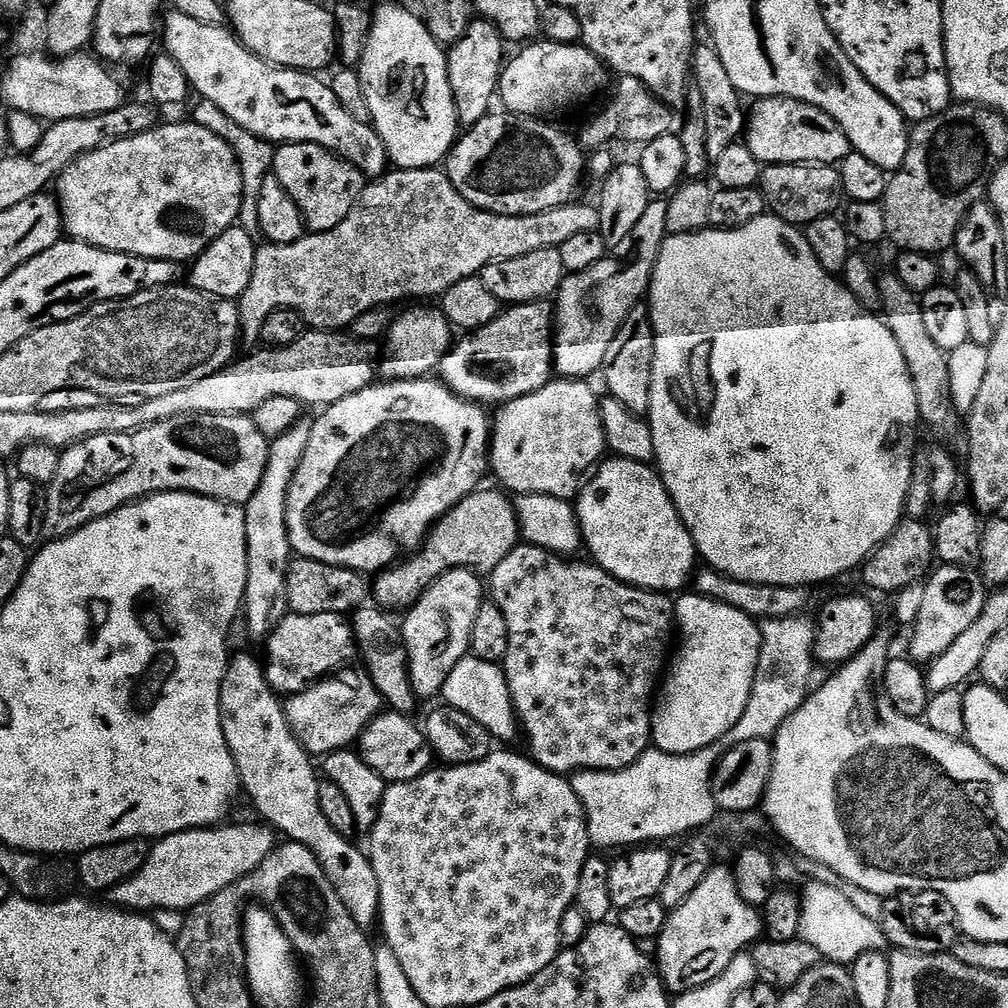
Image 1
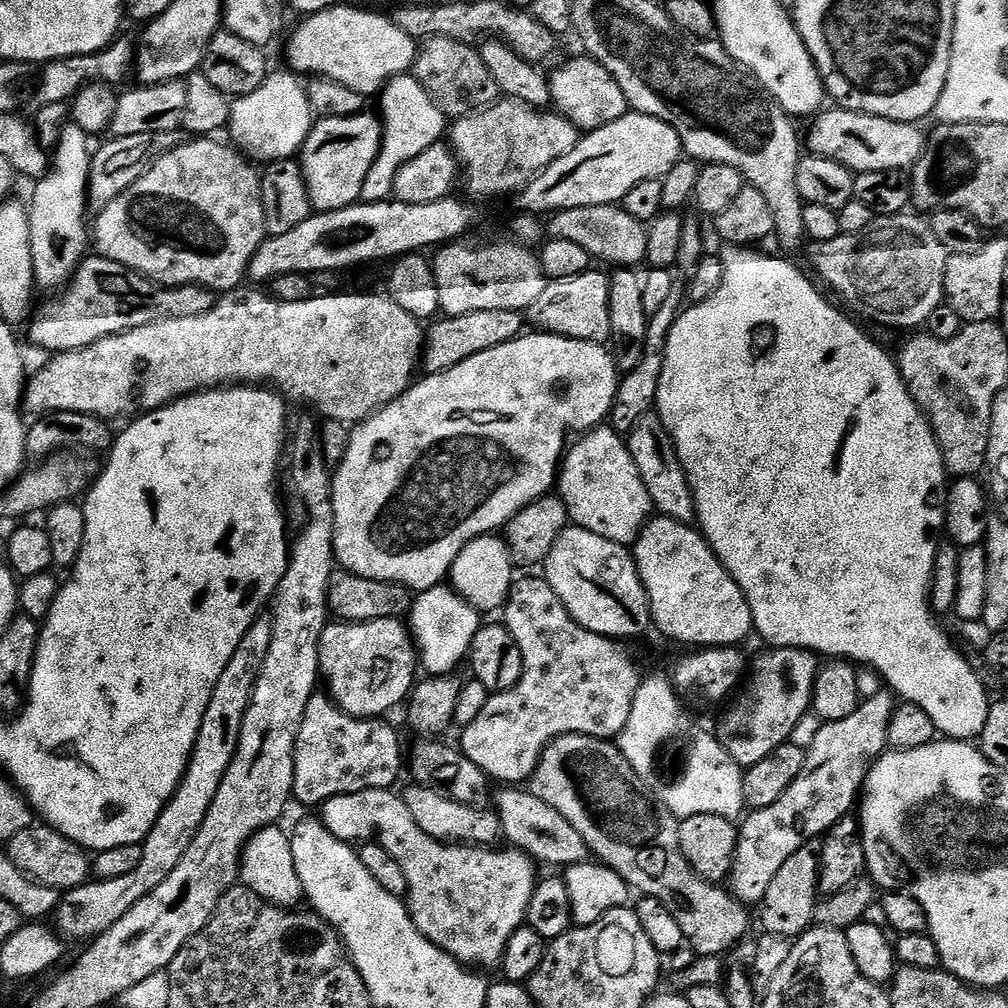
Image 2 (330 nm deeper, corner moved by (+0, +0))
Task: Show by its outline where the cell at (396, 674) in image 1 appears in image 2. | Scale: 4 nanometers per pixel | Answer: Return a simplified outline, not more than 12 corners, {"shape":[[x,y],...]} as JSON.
{"shape":[[524,786],[494,811],[511,847],[556,870],[583,864],[582,834]]}

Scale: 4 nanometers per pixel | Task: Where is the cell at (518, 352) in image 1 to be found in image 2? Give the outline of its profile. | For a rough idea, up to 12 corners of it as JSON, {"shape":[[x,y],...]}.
{"shape":[[609,277],[549,282],[526,310],[554,336],[607,345]]}

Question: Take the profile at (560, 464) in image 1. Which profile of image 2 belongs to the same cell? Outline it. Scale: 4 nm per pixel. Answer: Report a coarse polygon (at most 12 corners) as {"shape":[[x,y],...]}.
{"shape":[[625,437],[565,451],[569,521],[635,545],[654,509]]}

